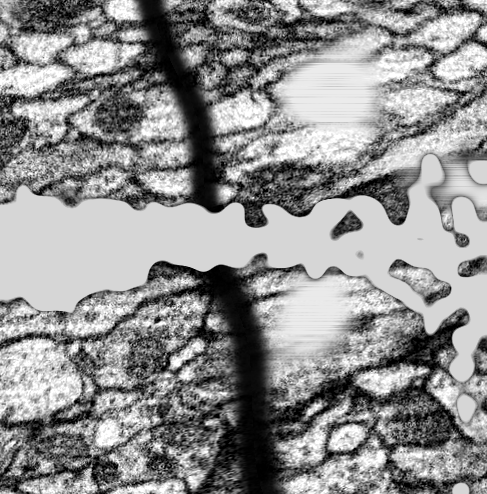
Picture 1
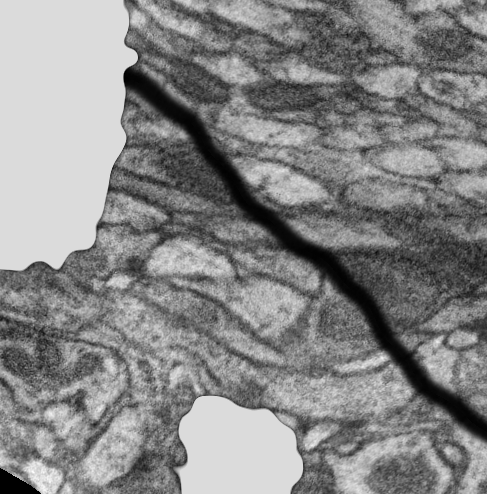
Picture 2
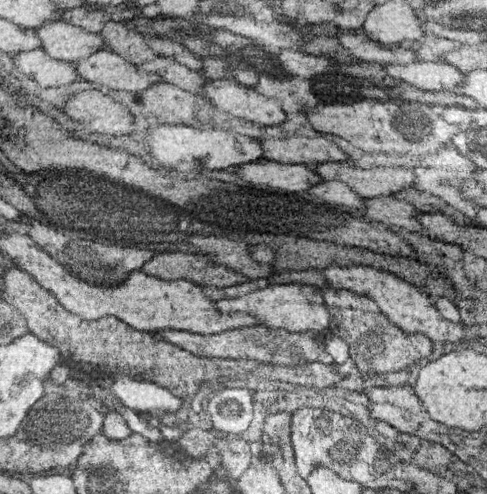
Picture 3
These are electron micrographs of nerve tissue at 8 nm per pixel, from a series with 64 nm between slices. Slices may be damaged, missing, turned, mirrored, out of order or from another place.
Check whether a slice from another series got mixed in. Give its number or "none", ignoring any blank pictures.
none

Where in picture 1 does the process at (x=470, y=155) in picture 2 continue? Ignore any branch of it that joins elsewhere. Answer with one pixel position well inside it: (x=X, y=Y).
(x=441, y=35)

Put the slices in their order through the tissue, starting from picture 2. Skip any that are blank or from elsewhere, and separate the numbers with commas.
2, 3, 1

